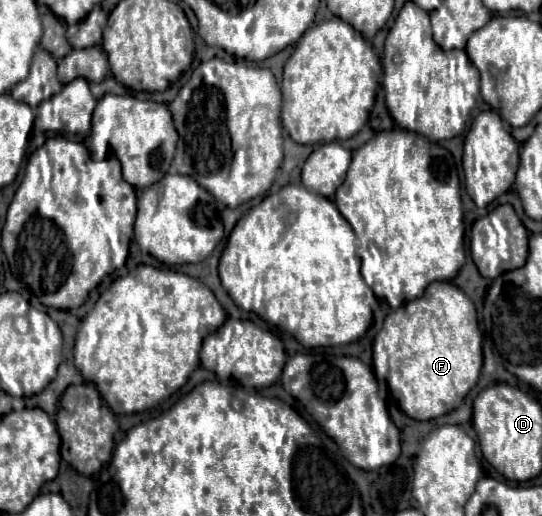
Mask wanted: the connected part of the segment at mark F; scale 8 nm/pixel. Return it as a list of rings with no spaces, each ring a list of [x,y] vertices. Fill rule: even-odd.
[[[447,281],[431,283],[425,289],[423,297],[401,305],[397,311],[385,317],[385,325],[373,342],[372,361],[377,380],[381,381],[381,385],[387,383],[388,390],[397,399],[399,407],[411,419],[427,421],[457,409],[463,397],[475,387],[483,365],[481,333],[475,305],[457,285]]]

